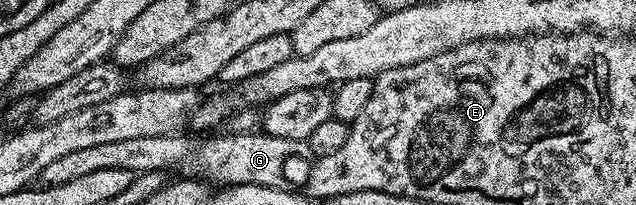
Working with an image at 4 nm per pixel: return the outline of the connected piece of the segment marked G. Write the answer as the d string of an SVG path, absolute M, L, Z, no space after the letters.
M176 133L161 137L133 137L130 141L109 141L105 145L92 145L90 149L76 149L74 153L65 153L65 157L57 157L57 161L45 165L45 169L41 169L38 182L53 187L65 185L65 181L74 181L96 169L125 169L140 173L151 170L167 171L171 167L176 167L179 173L187 177L198 177L212 184L223 183L219 185L283 187L287 184L299 189L309 181L313 156L311 146L304 140L273 137L266 133L221 134L223 135L219 137L215 135L204 138L207 140L200 147L194 147L186 139L186 134Z

